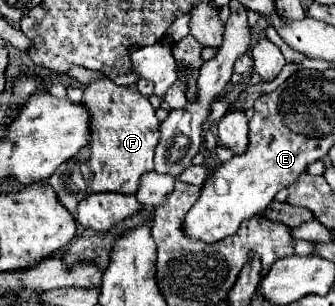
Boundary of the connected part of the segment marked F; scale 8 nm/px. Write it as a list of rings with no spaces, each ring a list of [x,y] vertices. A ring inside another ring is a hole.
[[[108,77],[84,87],[82,103],[92,115],[92,143],[86,155],[58,167],[50,185],[56,191],[60,203],[74,215],[82,197],[92,193],[122,193],[134,195],[142,173],[154,169],[154,149],[160,141],[154,107],[142,93],[132,93],[128,87],[120,87]]]

